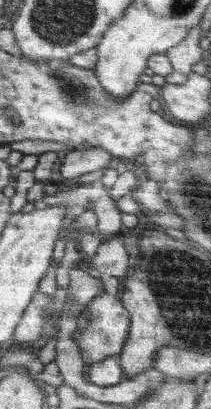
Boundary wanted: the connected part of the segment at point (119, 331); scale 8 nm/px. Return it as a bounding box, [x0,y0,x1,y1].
[74,293,132,365]

